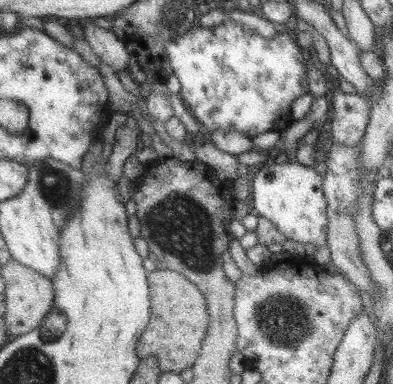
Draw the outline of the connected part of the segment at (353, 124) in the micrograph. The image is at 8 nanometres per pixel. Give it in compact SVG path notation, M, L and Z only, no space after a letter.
M331 87L331 137L334 143L353 147L364 137L364 128L370 113L370 104L359 94L343 93Z

